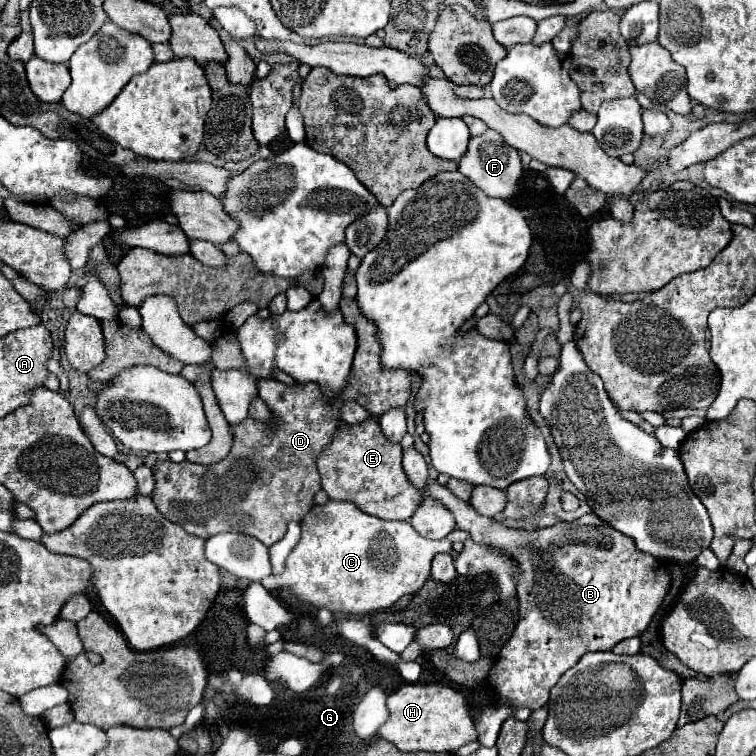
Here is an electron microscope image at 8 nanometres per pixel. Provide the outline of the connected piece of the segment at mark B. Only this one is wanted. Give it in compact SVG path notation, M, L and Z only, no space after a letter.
M437 482L427 484L427 494L443 502L453 512L457 528L469 532L473 542L497 548L503 554L513 556L519 566L521 574L515 576L519 622L513 630L513 636L497 656L495 666L491 668L487 678L487 684L497 692L497 696L507 698L511 706L527 706L531 710L541 708L549 700L549 690L569 668L579 662L583 654L609 650L625 638L639 636L651 622L669 590L671 578L667 564L649 554L639 554L637 550L633 550L633 542L629 542L629 538L617 534L617 530L601 522L601 518L597 518L593 512L573 522L559 522L529 534L525 530L509 528L495 518L477 514L473 506L469 506L469 502L461 502Z

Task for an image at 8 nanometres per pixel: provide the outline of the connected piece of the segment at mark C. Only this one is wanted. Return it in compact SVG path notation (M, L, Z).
M329 500L323 506L313 506L307 516L301 520L301 540L287 556L287 568L279 576L267 576L261 584L267 590L287 588L299 600L309 602L313 606L329 608L331 612L345 612L345 614L371 614L377 610L385 610L395 604L403 594L417 592L431 572L431 560L439 552L451 552L451 542L443 540L429 540L417 534L413 526L405 520L381 520L361 512L351 502L333 502Z

